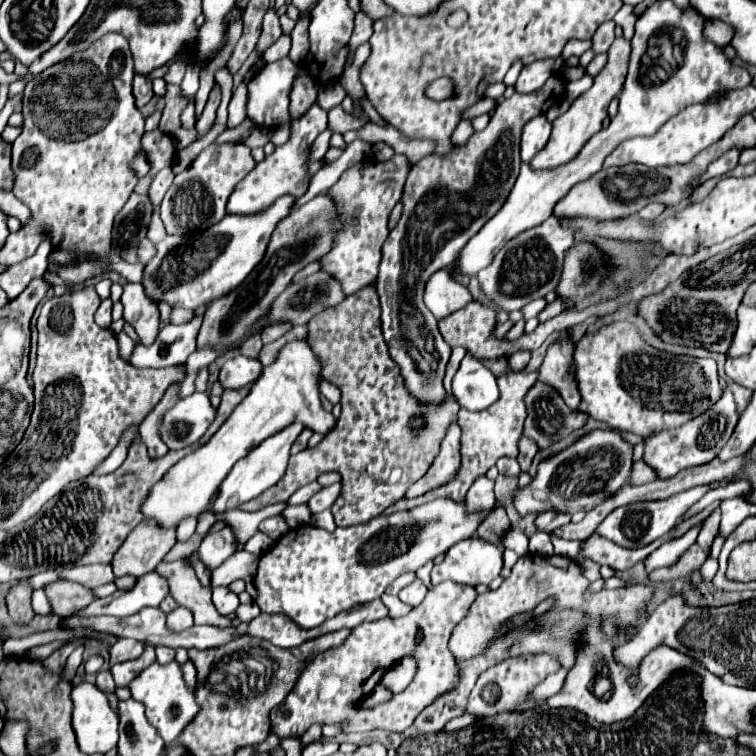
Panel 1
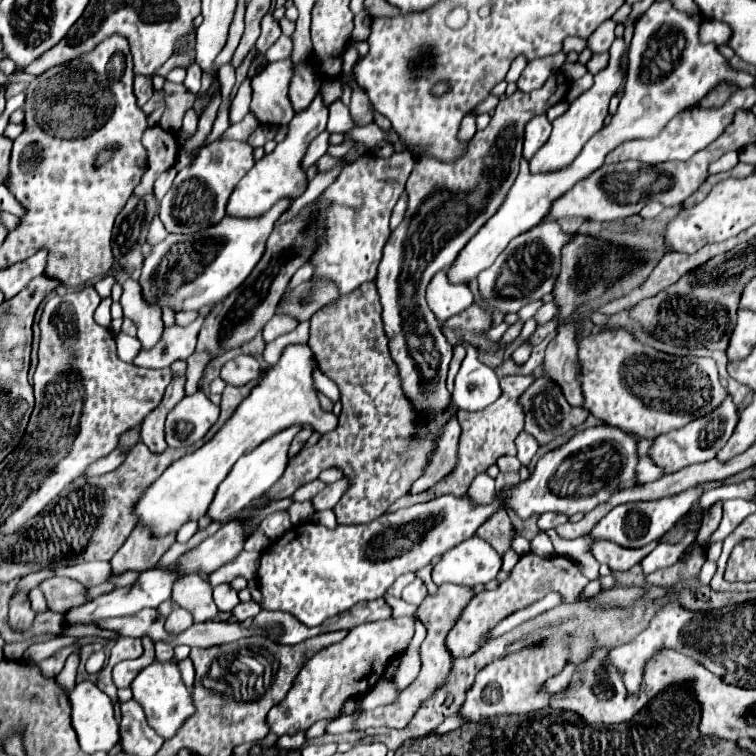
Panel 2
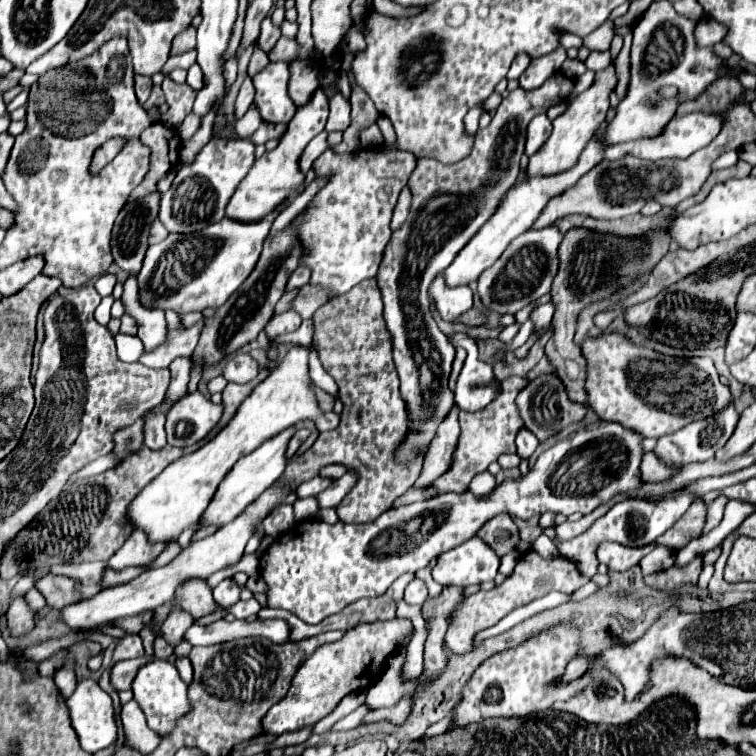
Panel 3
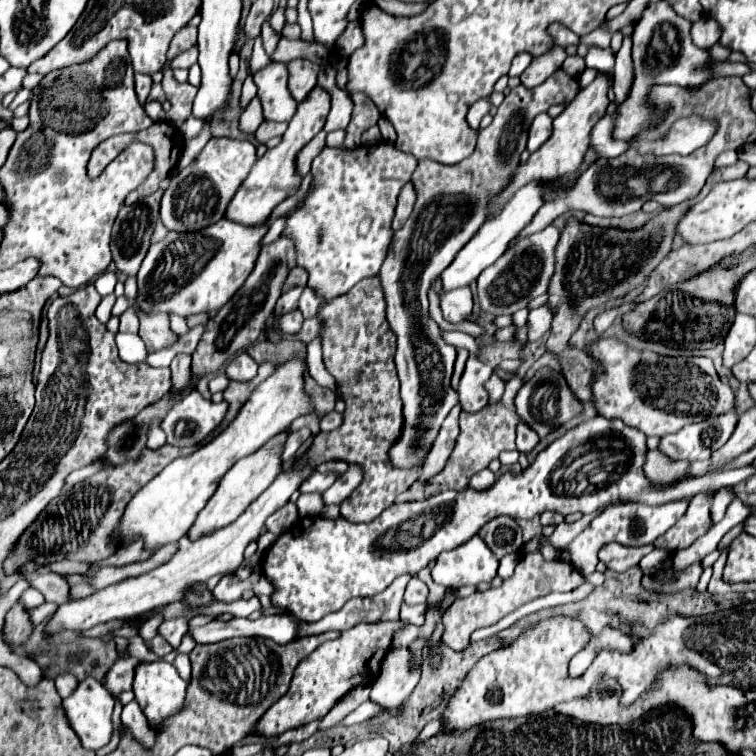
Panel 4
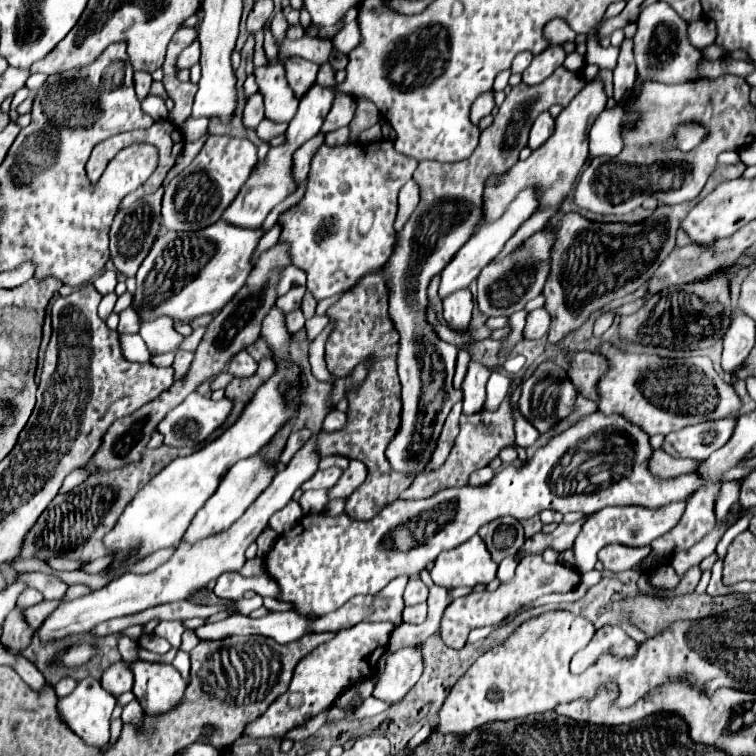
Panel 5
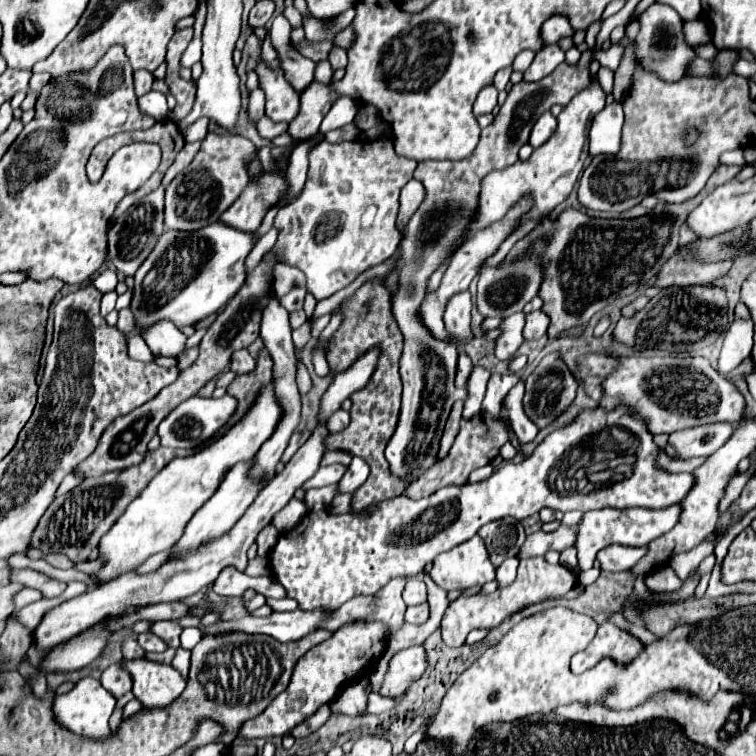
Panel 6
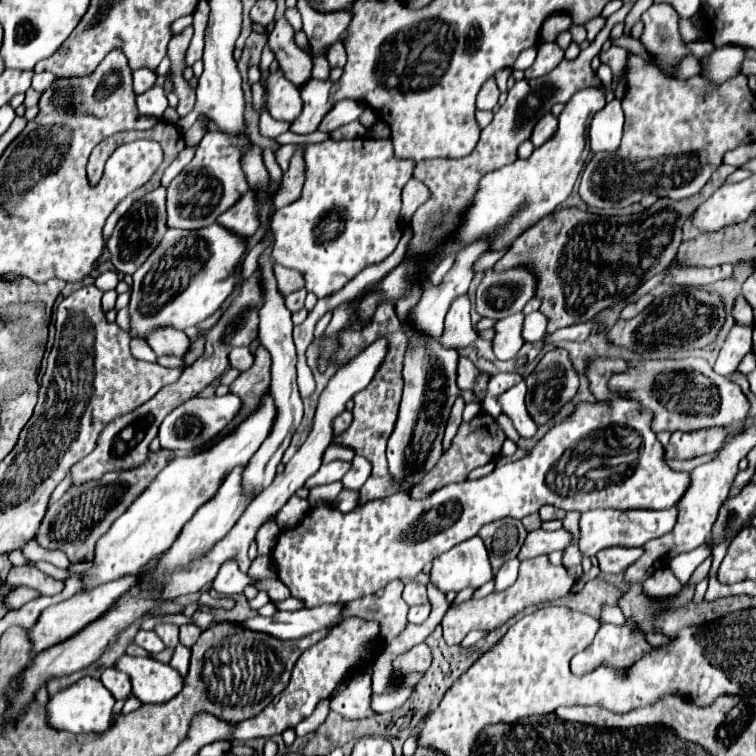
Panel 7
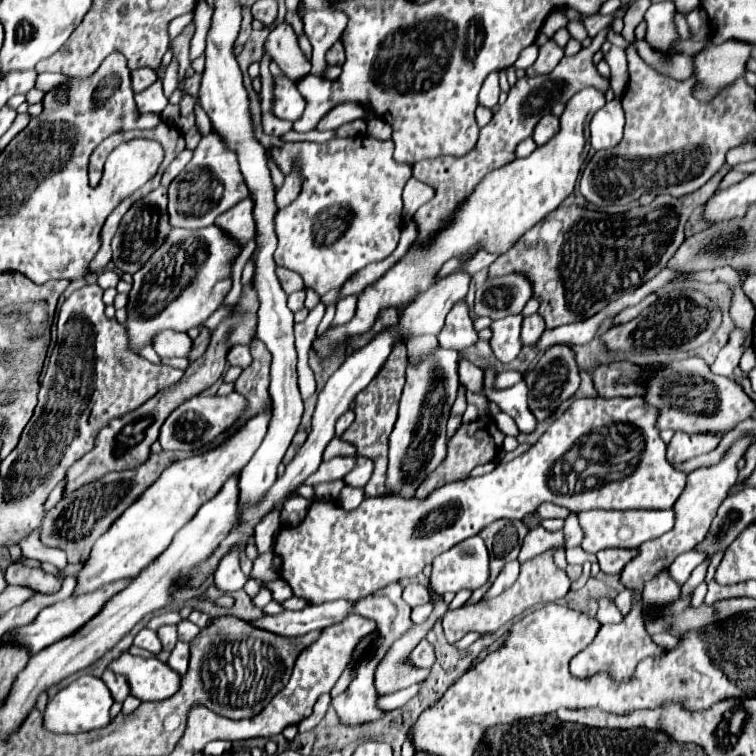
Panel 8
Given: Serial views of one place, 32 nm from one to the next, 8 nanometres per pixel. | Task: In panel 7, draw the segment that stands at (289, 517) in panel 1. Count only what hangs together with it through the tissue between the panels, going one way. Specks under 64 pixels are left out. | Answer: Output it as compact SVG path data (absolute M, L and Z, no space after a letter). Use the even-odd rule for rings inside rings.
M340 482L316 486L316 488L310 490L308 502L310 502L310 506L314 506L314 504L332 504L336 500L336 496L338 496L340 490L342 490L342 484Z

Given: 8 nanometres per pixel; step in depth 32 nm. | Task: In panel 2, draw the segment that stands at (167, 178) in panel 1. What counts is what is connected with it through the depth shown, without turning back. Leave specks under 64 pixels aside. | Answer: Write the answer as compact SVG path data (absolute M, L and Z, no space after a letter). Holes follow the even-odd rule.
M172 167L158 176L153 186L153 194L156 196L158 203L162 200L162 197L168 192L172 186L172 182L176 177L177 171Z

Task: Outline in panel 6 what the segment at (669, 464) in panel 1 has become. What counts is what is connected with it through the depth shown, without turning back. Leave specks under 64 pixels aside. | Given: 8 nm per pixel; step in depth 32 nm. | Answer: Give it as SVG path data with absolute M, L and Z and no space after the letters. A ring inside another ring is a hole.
M708 424L670 434L664 452L670 458L694 458L714 454L734 434L732 424Z

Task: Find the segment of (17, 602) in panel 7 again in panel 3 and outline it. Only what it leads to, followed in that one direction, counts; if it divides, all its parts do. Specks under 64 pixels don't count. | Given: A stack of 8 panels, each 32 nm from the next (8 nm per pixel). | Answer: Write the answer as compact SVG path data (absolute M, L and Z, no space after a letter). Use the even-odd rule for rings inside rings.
M30 588L30 590L24 594L24 600L26 600L26 604L28 604L30 608L34 608L34 610L40 610L40 608L46 604L44 596L42 596L36 588Z

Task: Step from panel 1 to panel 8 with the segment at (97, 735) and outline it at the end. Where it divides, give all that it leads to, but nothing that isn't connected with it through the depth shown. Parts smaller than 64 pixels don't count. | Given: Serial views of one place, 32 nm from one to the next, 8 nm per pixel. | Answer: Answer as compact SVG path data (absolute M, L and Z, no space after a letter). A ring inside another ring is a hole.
M80 676L70 686L60 690L46 706L44 712L44 726L50 732L56 734L78 734L78 732L90 732L94 728L102 728L110 722L108 710L114 704L106 684L102 678L96 676Z

